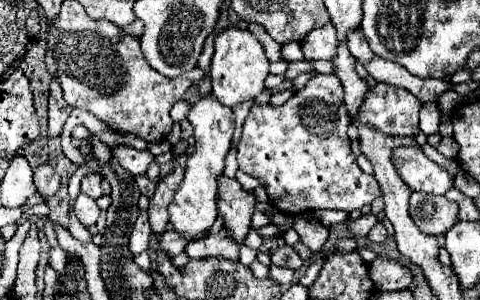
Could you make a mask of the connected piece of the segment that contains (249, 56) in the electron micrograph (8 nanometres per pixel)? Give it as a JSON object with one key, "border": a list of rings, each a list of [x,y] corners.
{"border":[[[238,28],[222,30],[214,40],[212,56],[212,94],[224,104],[234,108],[240,102],[256,98],[264,90],[264,78],[268,76],[268,58],[262,44],[248,32]]]}

